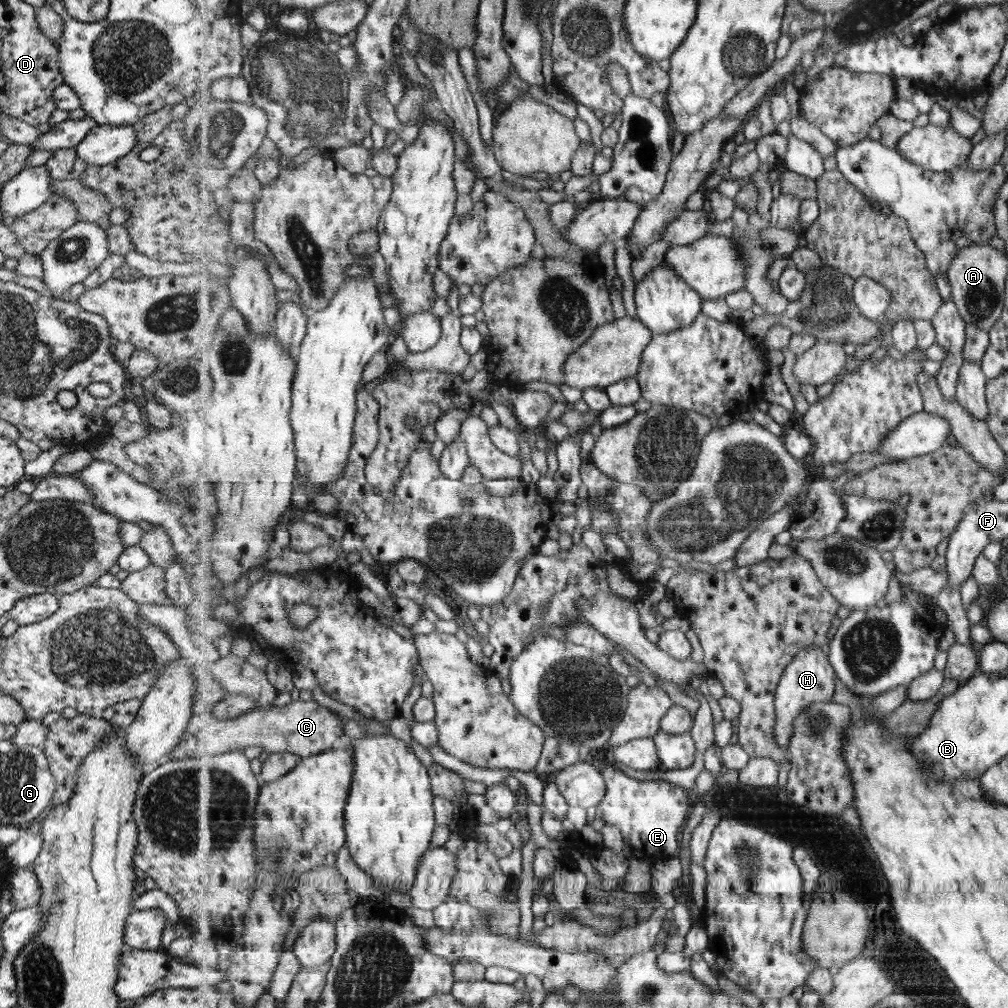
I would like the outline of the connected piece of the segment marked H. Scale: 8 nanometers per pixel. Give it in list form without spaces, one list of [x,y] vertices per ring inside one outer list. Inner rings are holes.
[[[821,645],[807,647],[794,656],[778,686],[775,698],[775,710],[777,711],[775,736],[777,736],[777,744],[787,752],[789,752],[791,738],[795,734],[794,720],[802,715],[803,711],[811,709],[815,704],[829,702],[835,696],[833,694],[835,692],[835,673],[836,670]]]

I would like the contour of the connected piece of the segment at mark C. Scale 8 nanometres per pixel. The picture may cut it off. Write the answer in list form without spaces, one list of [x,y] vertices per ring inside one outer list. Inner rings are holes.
[[[303,700],[293,701],[286,706],[274,706],[267,709],[257,708],[235,719],[219,720],[210,713],[195,712],[175,746],[170,759],[179,759],[182,755],[192,757],[213,757],[235,750],[245,750],[249,746],[262,747],[270,754],[293,753],[300,758],[309,758],[333,748],[333,742],[343,734],[343,726],[339,721],[339,712],[331,712],[319,702]],[[201,722],[201,726],[195,726]],[[195,734],[201,734],[201,750],[195,750]],[[209,734],[211,734],[211,750],[209,750]]]

